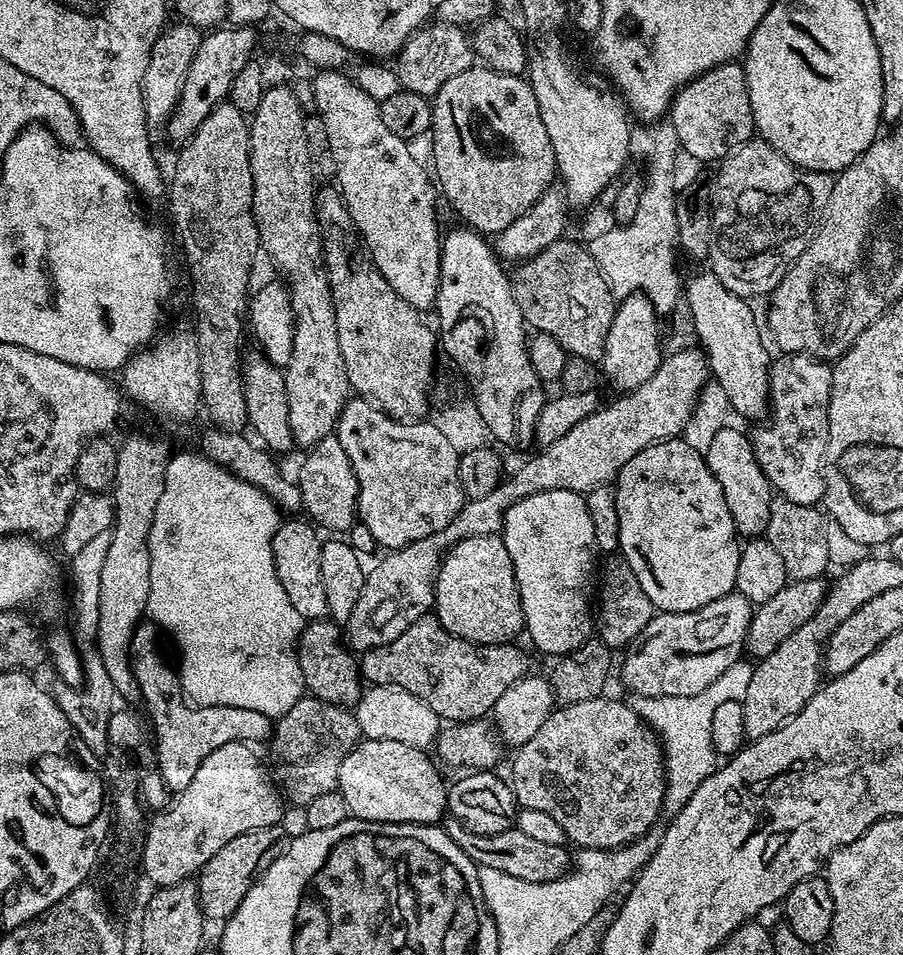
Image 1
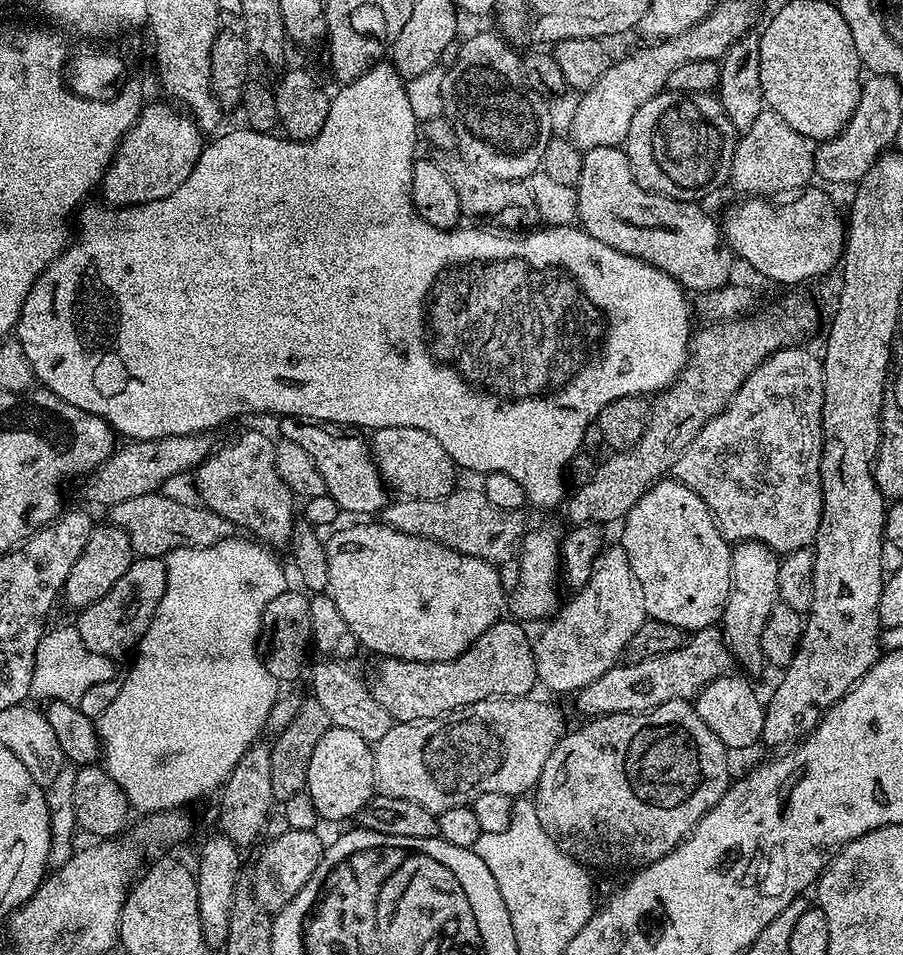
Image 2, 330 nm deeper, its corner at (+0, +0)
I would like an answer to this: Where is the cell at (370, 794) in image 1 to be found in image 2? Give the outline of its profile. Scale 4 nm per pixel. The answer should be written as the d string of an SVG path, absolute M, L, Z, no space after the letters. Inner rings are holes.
M334 726L322 734L318 746L314 746L310 770L306 774L306 790L310 798L314 798L314 806L318 809L321 821L359 817L360 809L377 791L373 751L370 741L362 738L362 734L354 734L354 730Z

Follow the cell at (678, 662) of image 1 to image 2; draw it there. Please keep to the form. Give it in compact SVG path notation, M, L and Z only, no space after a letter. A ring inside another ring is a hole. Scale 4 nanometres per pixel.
M531 695L492 696L433 720L414 724L393 723L392 728L374 744L372 757L377 789L386 796L410 798L410 802L418 802L437 814L454 806L471 805L482 794L520 798L531 793L540 781L546 758L550 758L557 742L566 735L563 710L556 704L532 699Z

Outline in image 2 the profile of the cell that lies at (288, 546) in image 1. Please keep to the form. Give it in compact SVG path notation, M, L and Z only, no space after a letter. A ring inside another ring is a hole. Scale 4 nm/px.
M244 432L237 440L224 444L220 449L213 451L200 464L194 472L194 483L199 503L210 509L211 512L222 514L237 529L251 534L259 543L265 546L272 544L287 545L292 539L292 526L298 520L298 508L294 503L292 492L278 478L278 466L276 465L276 445L273 437L268 437L264 432Z

